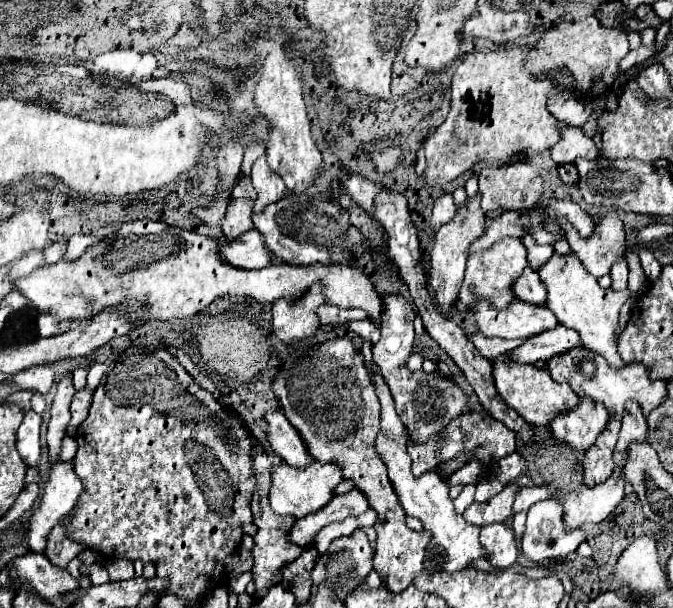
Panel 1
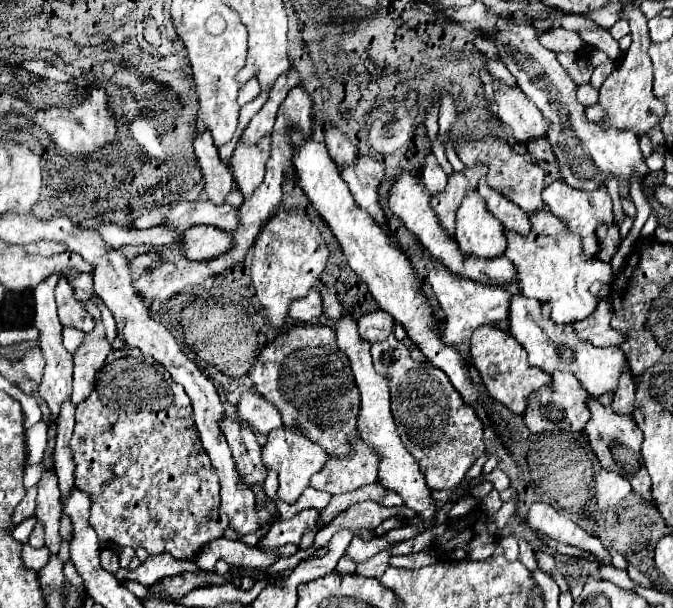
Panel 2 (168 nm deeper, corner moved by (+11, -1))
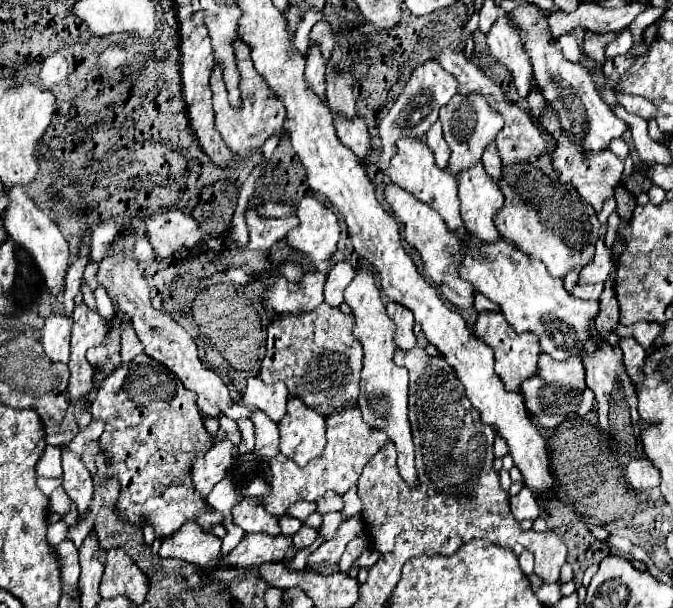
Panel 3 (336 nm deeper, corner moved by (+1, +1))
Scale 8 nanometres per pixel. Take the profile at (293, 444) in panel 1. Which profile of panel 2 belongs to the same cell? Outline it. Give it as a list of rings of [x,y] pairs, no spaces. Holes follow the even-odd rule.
[[[244,392],[238,402],[238,418],[242,422],[248,422],[254,432],[268,434],[276,426],[282,426],[282,418],[272,402],[268,402],[258,392]]]

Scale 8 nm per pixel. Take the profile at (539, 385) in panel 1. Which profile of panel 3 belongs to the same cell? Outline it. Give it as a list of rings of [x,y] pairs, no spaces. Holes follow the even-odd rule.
[[[480,312],[478,320],[474,324],[474,334],[488,344],[494,350],[494,358],[496,358],[496,374],[500,376],[500,380],[506,384],[508,392],[520,392],[522,380],[528,380],[530,376],[538,374],[538,360],[540,360],[540,344],[538,344],[538,336],[534,336],[532,332],[526,334],[518,334],[514,332],[514,328],[510,328],[510,324],[504,320],[502,314],[494,314],[494,312]]]

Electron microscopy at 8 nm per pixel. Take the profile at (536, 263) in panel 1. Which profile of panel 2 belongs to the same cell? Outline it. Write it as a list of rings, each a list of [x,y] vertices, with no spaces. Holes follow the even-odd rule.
[[[480,178],[478,190],[480,190],[480,196],[486,200],[488,210],[504,224],[504,228],[516,230],[520,234],[528,234],[530,226],[528,226],[526,212],[522,212],[514,202],[510,202],[502,194],[498,194],[498,190],[490,188],[488,182],[486,182],[486,178]]]

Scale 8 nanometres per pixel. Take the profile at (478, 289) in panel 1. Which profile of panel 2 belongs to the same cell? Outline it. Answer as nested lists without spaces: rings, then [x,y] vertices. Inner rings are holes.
[[[470,190],[456,210],[456,240],[464,254],[496,258],[504,254],[504,226],[488,212],[478,190]]]

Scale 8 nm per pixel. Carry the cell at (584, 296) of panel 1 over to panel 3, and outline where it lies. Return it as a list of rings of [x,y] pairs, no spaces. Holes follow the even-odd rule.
[[[514,164],[502,170],[500,190],[504,194],[504,206],[494,222],[506,242],[526,252],[526,256],[542,260],[554,278],[564,278],[570,270],[580,272],[592,262],[600,222],[594,208],[582,204],[572,186],[562,186],[554,174],[544,174],[534,164]]]

